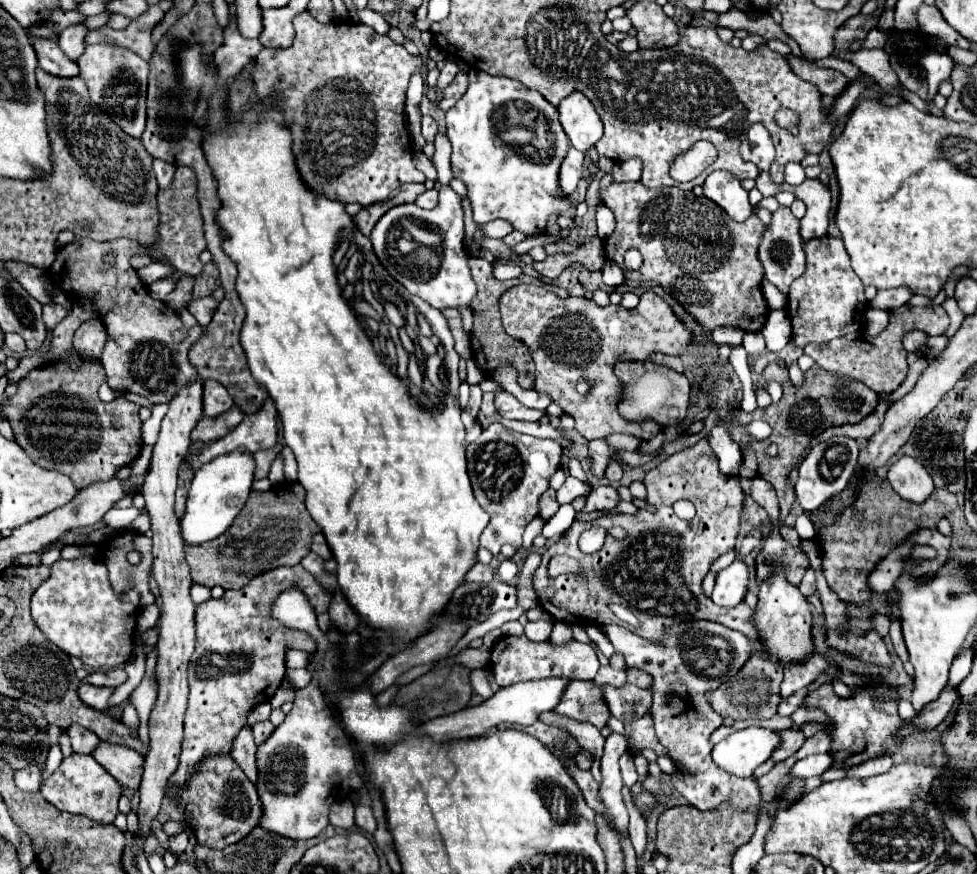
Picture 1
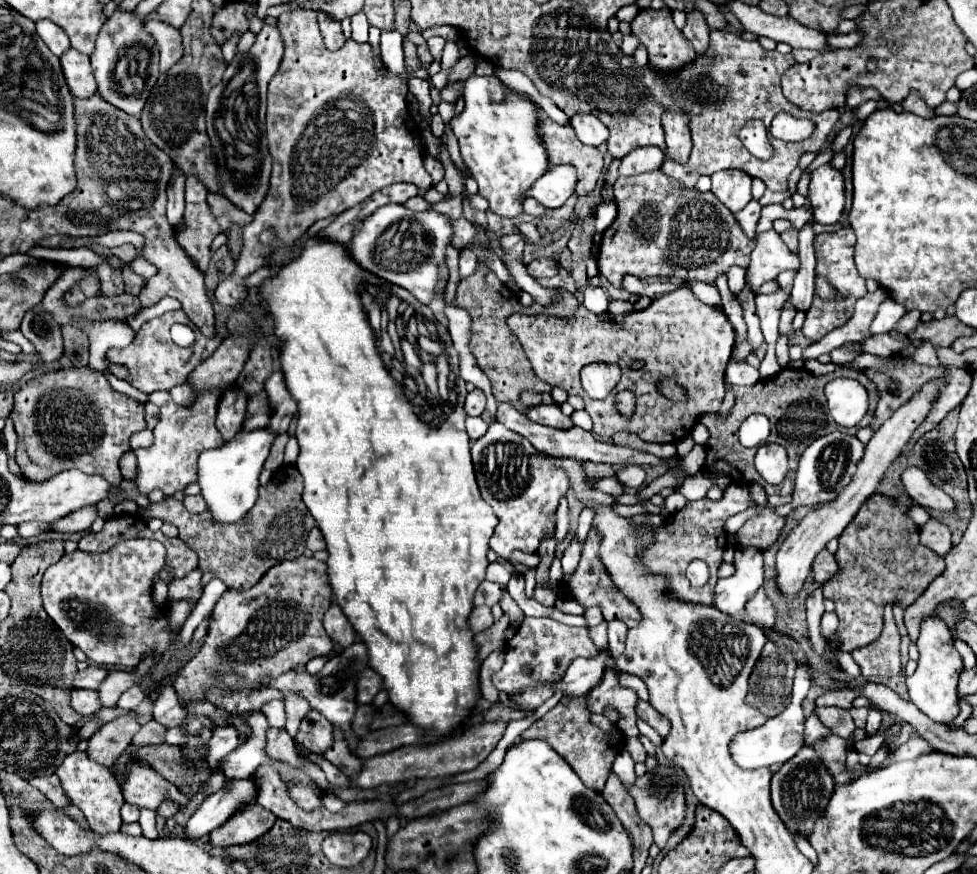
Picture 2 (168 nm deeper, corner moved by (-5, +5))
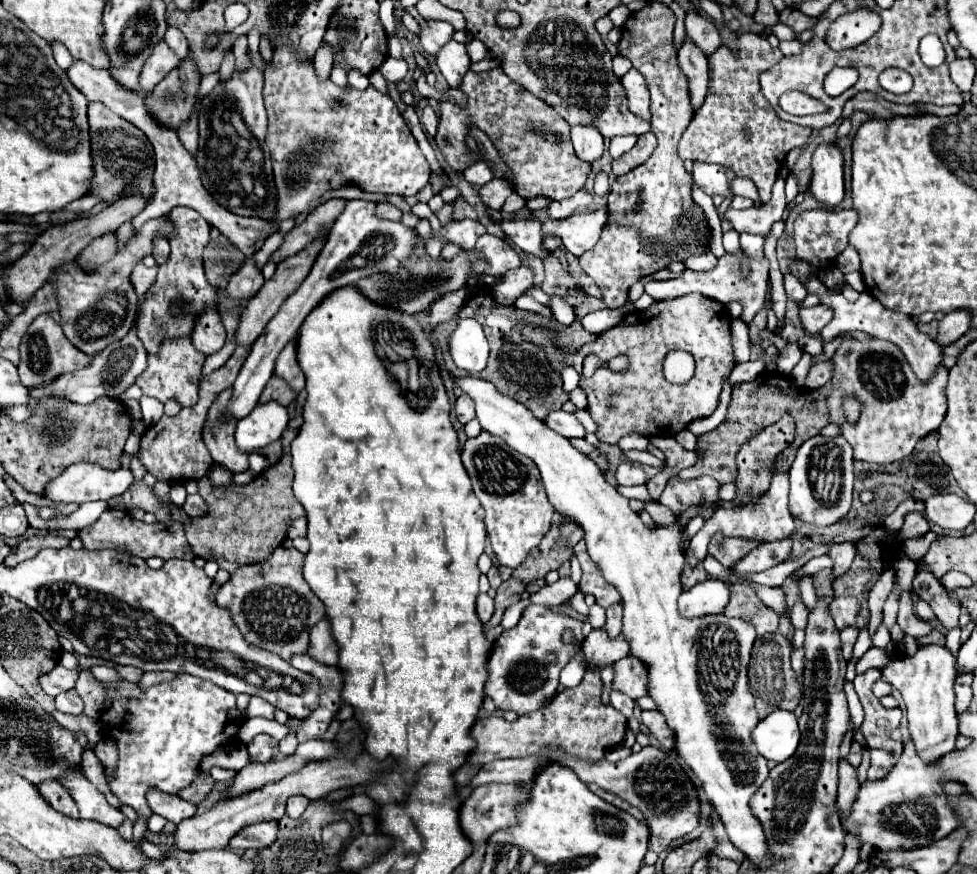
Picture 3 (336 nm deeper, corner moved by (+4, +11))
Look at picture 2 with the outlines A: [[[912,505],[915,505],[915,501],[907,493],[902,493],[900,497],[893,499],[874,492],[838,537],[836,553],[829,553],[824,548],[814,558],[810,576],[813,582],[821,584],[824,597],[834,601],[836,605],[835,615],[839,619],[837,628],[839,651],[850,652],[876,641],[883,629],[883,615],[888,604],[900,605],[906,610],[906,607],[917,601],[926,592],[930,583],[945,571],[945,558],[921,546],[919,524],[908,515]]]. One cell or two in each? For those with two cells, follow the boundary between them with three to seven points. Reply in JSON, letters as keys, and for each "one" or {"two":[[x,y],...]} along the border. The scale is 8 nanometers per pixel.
{"A":{"two":[[835,554],[837,570],[827,581],[821,584]]}}

